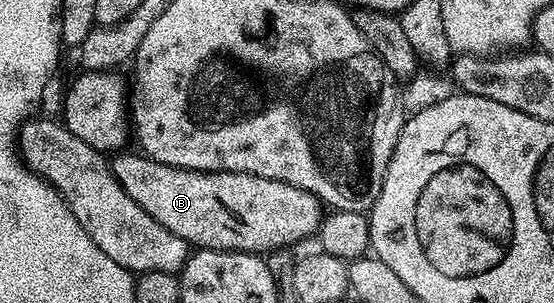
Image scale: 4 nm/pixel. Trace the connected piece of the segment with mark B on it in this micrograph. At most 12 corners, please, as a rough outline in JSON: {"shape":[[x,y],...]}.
{"shape":[[118,152],[113,175],[197,249],[264,254],[318,234],[287,181]]}

